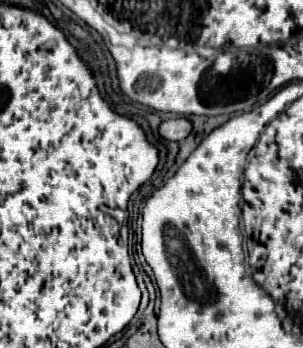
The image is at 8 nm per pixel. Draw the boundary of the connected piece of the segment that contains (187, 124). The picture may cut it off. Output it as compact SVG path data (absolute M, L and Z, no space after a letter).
M179 117L179 119L167 119L161 123L159 127L159 133L161 137L169 139L169 141L183 141L193 129L193 123L185 117Z

